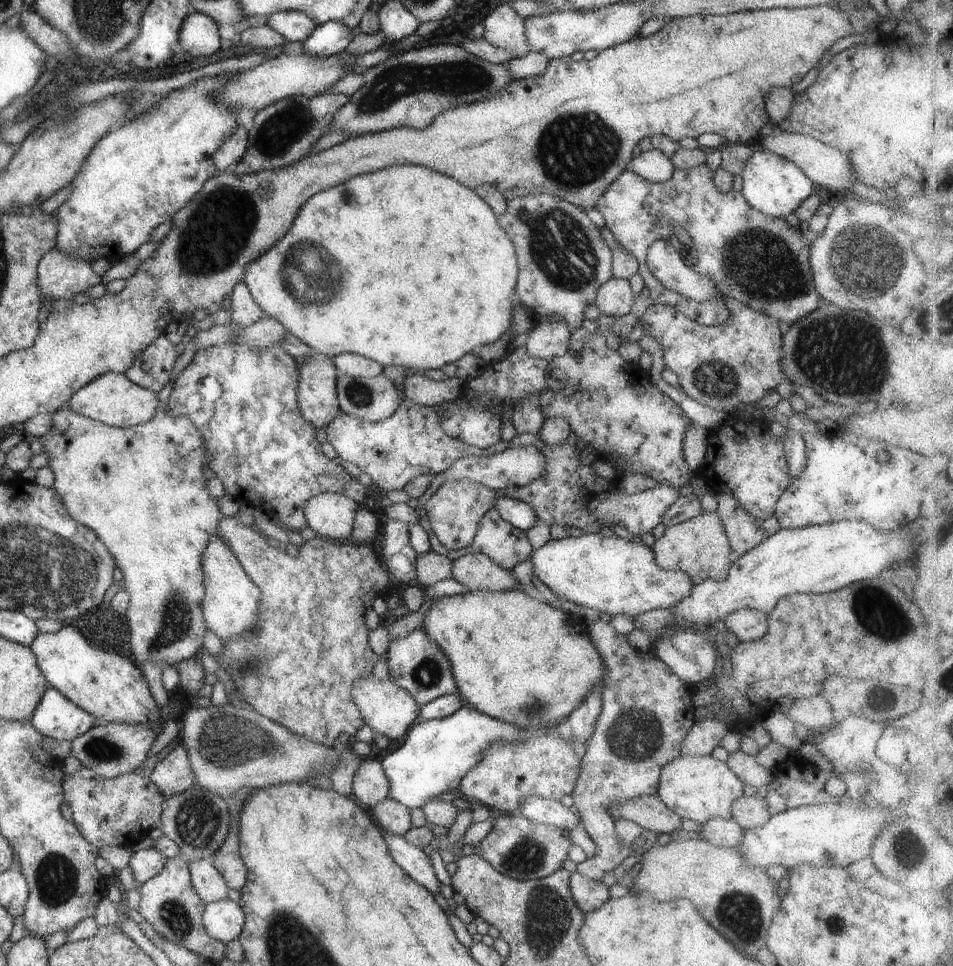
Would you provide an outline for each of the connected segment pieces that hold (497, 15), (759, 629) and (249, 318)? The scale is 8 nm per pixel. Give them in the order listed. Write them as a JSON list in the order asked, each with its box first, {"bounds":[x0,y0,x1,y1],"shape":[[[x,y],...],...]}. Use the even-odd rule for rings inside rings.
[{"bounds":[481,3,530,57],"shape":[[[509,3],[499,4],[483,20],[481,43],[489,43],[513,57],[524,57],[530,51],[525,38],[524,19],[520,18]]]},{"bounds":[720,608,766,642],"shape":[[[740,608],[728,614],[720,626],[724,631],[730,630],[741,642],[759,640],[766,631],[766,614],[754,608]]]},{"bounds":[228,281,264,326],"shape":[[[243,281],[235,284],[231,290],[228,311],[231,322],[241,326],[249,326],[264,316]]]}]

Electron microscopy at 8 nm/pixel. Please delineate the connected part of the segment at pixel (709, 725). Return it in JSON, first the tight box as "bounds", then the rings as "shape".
{"bounds":[681,718,727,755],"shape":[[[715,718],[694,721],[691,730],[685,734],[685,740],[681,744],[681,755],[709,755],[719,745],[719,740],[727,731],[726,725]]]}

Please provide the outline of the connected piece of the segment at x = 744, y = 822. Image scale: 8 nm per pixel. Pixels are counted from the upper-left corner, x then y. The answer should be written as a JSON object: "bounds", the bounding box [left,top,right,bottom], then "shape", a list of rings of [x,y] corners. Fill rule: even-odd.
{"bounds":[730,795,770,829],"shape":[[[741,795],[731,804],[730,809],[731,818],[744,829],[759,827],[770,817],[767,802],[757,795]]]}

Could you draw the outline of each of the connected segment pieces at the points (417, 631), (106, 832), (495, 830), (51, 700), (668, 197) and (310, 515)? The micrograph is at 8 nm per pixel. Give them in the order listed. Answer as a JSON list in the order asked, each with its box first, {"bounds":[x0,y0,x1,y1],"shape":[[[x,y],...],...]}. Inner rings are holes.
[{"bounds":[384,626,458,707],"shape":[[[423,626],[411,630],[403,638],[395,638],[389,642],[384,657],[388,668],[388,679],[395,686],[408,692],[419,707],[441,694],[458,694],[447,656],[443,656],[441,648],[427,638]]]},{"bounds":[61,767,163,847],"shape":[[[80,767],[72,774],[63,774],[61,792],[71,809],[72,823],[92,847],[132,847],[150,829],[159,827],[163,796],[149,777],[142,776],[139,771],[101,778],[89,768]]]},{"bounds":[473,813,573,880],"shape":[[[495,813],[490,832],[473,844],[473,854],[479,855],[507,878],[513,880],[539,880],[561,869],[572,845],[573,833],[563,828],[534,823],[517,814]]]},{"bounds":[29,686,93,740],"shape":[[[47,686],[45,692],[41,695],[38,706],[34,710],[34,714],[29,716],[29,724],[34,725],[35,730],[51,738],[51,740],[65,740],[74,739],[81,736],[83,732],[91,728],[93,716],[83,712],[81,708],[77,708],[76,704],[69,702],[59,691],[55,688]]]},{"bounds":[593,163,821,326],"shape":[[[703,163],[685,170],[674,168],[672,175],[667,180],[652,183],[643,180],[634,172],[624,169],[619,176],[615,177],[615,180],[611,181],[611,184],[607,185],[607,190],[595,201],[593,208],[601,214],[604,226],[612,231],[618,243],[637,260],[637,273],[642,277],[643,284],[649,292],[648,296],[653,303],[669,304],[687,318],[705,326],[721,324],[724,321],[725,301],[729,299],[729,296],[741,304],[747,304],[755,312],[761,312],[765,316],[778,320],[780,324],[783,322],[793,324],[795,320],[801,320],[803,316],[807,316],[807,312],[817,308],[821,299],[815,292],[814,281],[811,282],[810,244],[803,237],[799,228],[791,227],[784,219],[765,216],[762,212],[751,208],[740,192],[729,190],[729,192],[721,193],[718,191],[713,184],[713,175],[714,172]],[[673,224],[679,224],[691,238],[697,260],[691,267],[693,270],[709,276],[715,282],[715,288],[721,294],[719,298],[705,300],[705,302],[692,301],[686,296],[661,286],[659,280],[655,280],[649,269],[646,268],[646,248],[653,241],[666,240],[675,247],[675,250],[679,250],[680,246],[677,236],[673,232]]]},{"bounds":[304,492,359,541],"shape":[[[322,492],[306,500],[304,517],[317,537],[349,541],[353,516],[359,505],[339,493]]]}]

